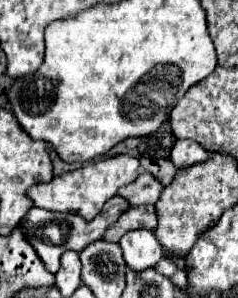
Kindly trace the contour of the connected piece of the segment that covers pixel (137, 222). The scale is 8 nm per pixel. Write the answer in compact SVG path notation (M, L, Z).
M137 205L137 207L129 207L119 217L119 223L115 223L115 227L111 227L111 231L107 231L107 235L103 239L117 243L123 237L125 231L131 231L131 229L151 229L151 231L155 231L155 227L157 227L155 205Z

